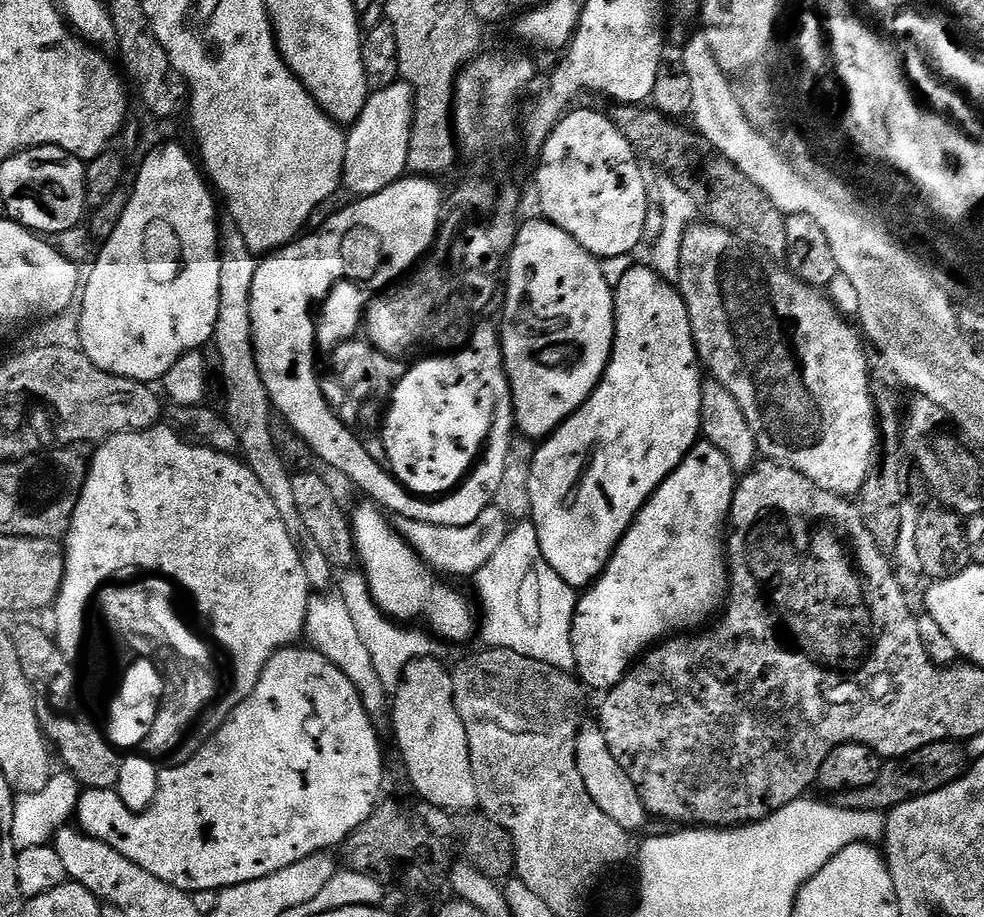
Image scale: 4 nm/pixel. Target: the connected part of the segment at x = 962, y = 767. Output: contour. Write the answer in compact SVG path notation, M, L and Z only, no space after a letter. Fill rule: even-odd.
M955 740L934 742L930 746L922 746L922 750L914 750L907 758L892 758L883 765L876 782L860 789L846 789L835 793L834 802L839 808L846 810L870 810L871 812L892 811L900 804L910 802L914 798L922 798L926 794L934 794L946 786L950 786L966 771L966 752Z

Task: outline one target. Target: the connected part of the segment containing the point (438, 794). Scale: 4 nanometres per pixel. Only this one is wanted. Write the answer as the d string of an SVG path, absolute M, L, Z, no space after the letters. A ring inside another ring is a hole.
M411 660L404 668L404 672L400 675L400 684L397 686L392 700L392 732L396 735L396 748L400 751L400 756L404 759L404 768L408 771L408 780L412 783L412 788L417 792L419 799L425 804L433 804L441 813L444 812L468 812L471 808L477 807L476 799L478 798L478 790L474 782L474 770L470 766L470 746L466 742L466 726L462 722L462 718L458 718L458 710L454 706L452 698L452 674L446 667L443 668L440 660Z

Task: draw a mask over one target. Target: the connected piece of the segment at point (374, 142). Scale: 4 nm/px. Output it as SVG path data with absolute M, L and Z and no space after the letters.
M397 82L386 90L369 95L359 118L347 129L344 141L346 154L342 184L345 189L349 188L353 192L353 197L378 194L386 190L386 186L401 180L408 172L412 118L417 112L412 88L406 83Z

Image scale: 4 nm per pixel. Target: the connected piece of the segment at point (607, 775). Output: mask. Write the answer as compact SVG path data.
M581 723L578 742L576 743L576 761L578 762L578 774L582 774L582 782L586 782L586 794L594 798L594 806L607 814L612 821L618 822L629 834L645 827L649 814L644 808L642 798L638 798L638 790L634 790L634 782L626 778L626 770L618 766L614 754L610 754L610 745L602 734L599 723Z

